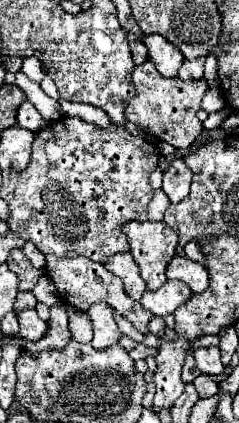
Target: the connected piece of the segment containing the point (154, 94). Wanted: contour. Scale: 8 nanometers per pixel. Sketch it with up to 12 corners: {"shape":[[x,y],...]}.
{"shape":[[135,65],[125,117],[173,147],[203,131],[205,79]]}

